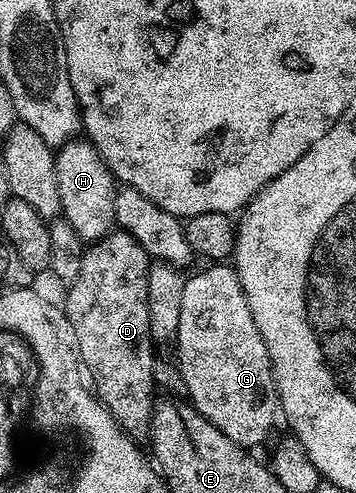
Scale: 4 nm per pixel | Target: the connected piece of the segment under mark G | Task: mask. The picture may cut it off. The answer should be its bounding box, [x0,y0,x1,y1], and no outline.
[174,266,278,450]

